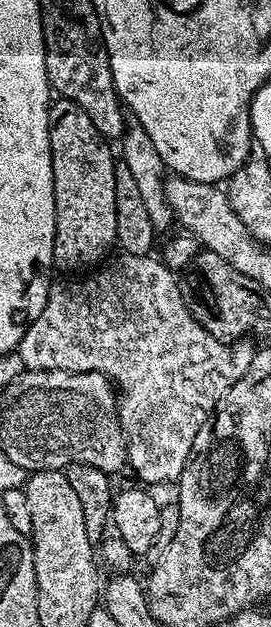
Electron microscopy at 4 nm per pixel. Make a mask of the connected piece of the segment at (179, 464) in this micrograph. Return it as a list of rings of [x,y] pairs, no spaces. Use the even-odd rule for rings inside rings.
[[[121,253],[116,261],[109,261],[96,274],[89,273],[85,275],[80,282],[60,282],[53,281],[48,289],[48,299],[46,308],[42,308],[42,316],[34,320],[34,324],[28,326],[26,336],[22,336],[18,352],[22,356],[22,364],[30,370],[69,370],[70,372],[90,372],[96,371],[111,378],[113,383],[122,391],[123,397],[118,402],[118,413],[120,416],[120,427],[124,429],[124,443],[128,445],[127,465],[132,466],[132,470],[144,482],[172,482],[179,479],[184,470],[185,464],[192,456],[192,445],[198,437],[201,430],[205,429],[206,423],[213,417],[218,403],[226,396],[226,392],[244,375],[250,368],[254,357],[251,341],[241,340],[231,344],[225,344],[220,340],[214,339],[210,332],[206,332],[192,314],[187,297],[182,294],[182,290],[176,280],[177,275],[172,268],[165,265],[161,259],[153,255],[134,256],[133,254]]]

